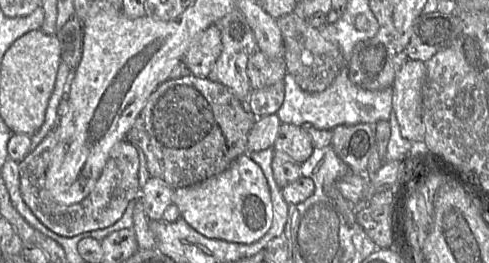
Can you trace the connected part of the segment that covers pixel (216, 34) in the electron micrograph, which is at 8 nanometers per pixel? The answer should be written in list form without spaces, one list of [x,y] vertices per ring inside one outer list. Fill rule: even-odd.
[[[211,25],[195,38],[182,61],[185,62],[193,75],[210,77],[221,51],[221,32],[216,25]]]

